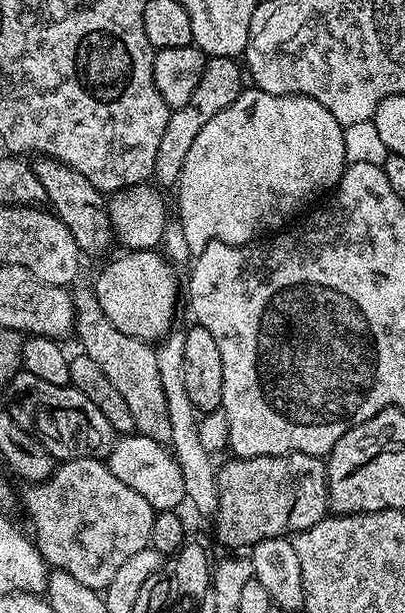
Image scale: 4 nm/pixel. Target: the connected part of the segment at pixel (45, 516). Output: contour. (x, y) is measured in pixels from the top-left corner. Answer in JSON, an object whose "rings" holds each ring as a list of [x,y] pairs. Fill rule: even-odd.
{"rings":[[[68,459],[60,462],[49,478],[40,483],[32,483],[27,490],[27,515],[31,518],[31,527],[35,548],[41,553],[48,568],[64,570],[82,585],[98,593],[106,591],[109,581],[117,574],[117,569],[133,557],[133,553],[141,553],[151,542],[153,521],[156,511],[136,493],[124,485],[107,467],[103,459]]]}

